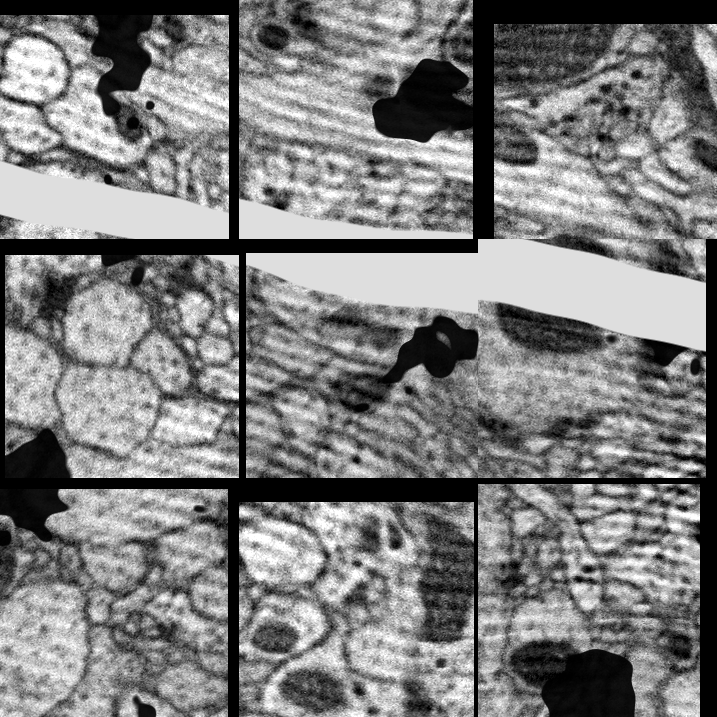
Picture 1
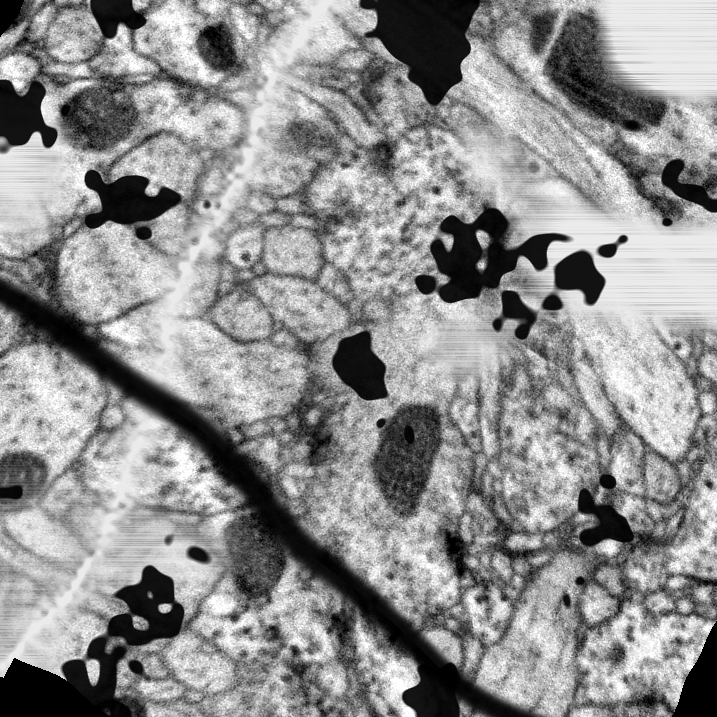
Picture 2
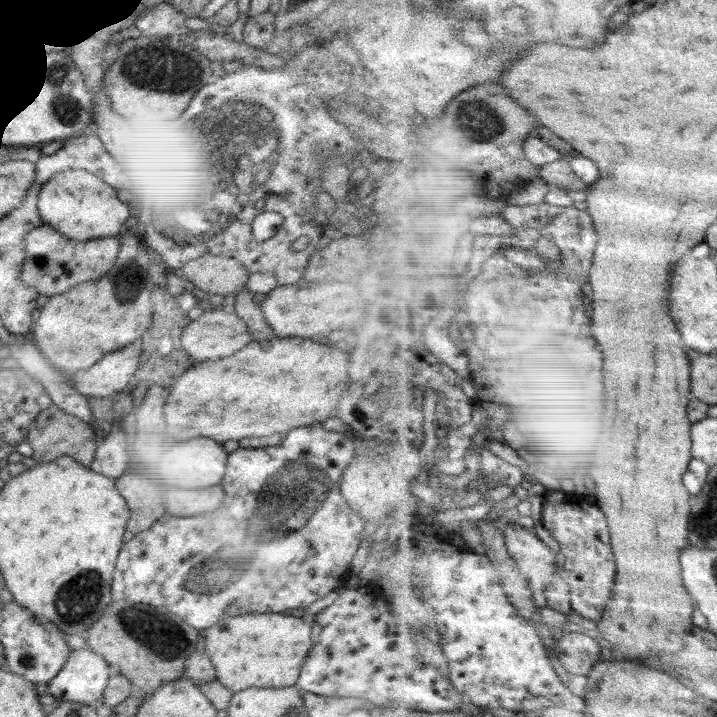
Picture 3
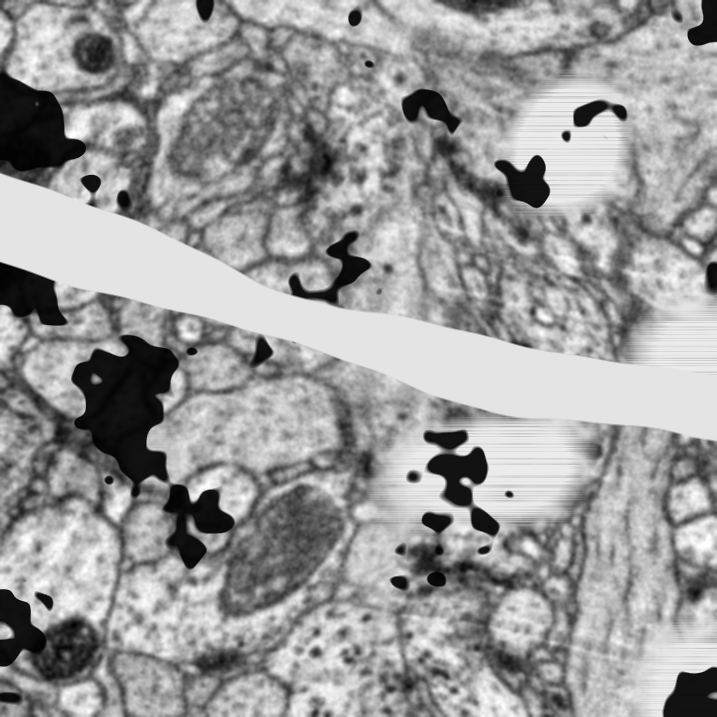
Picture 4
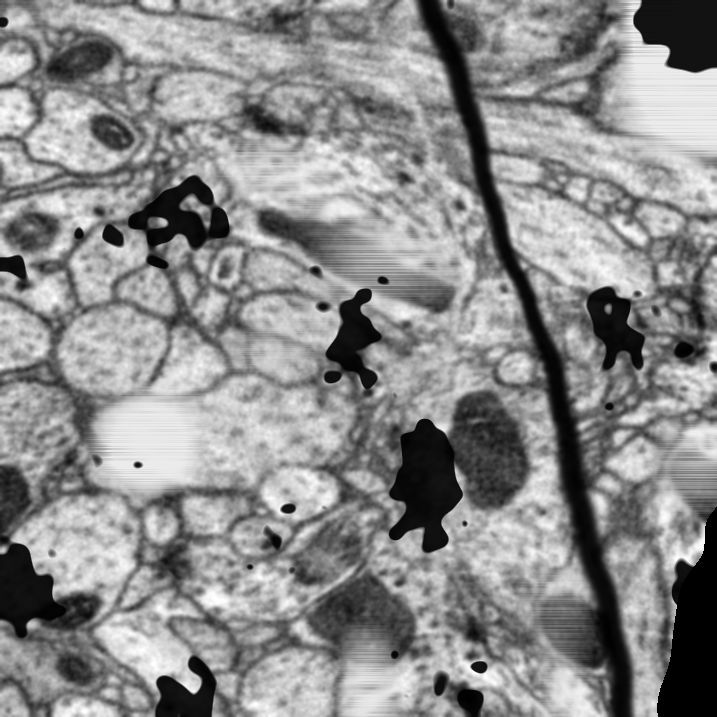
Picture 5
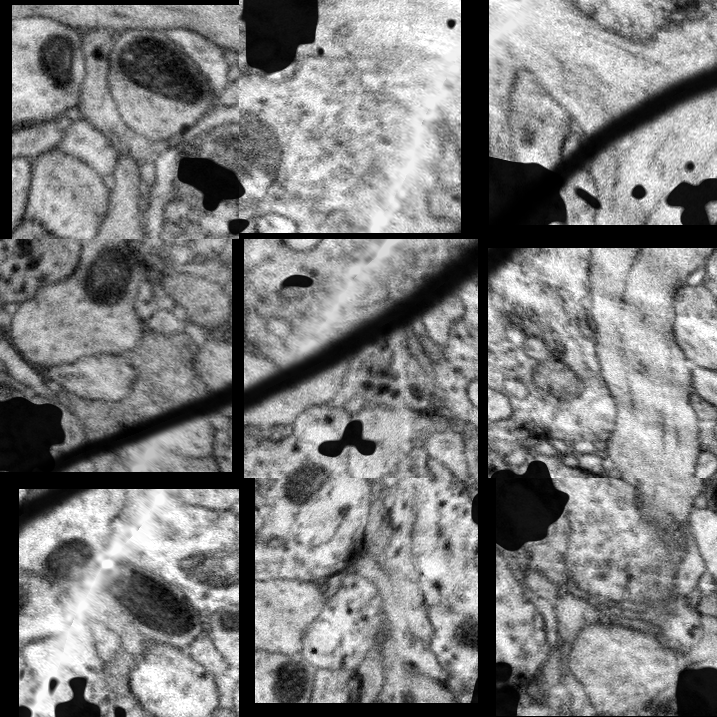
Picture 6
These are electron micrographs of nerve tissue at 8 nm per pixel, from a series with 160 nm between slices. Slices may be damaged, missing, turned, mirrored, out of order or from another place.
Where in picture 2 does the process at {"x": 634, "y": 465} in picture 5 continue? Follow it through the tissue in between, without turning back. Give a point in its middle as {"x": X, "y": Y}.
{"x": 599, "y": 607}

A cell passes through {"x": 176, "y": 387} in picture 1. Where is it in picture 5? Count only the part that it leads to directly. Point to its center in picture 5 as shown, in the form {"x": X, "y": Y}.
{"x": 150, "y": 288}

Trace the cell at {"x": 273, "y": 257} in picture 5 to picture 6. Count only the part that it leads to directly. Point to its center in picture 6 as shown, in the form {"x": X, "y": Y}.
{"x": 204, "y": 301}

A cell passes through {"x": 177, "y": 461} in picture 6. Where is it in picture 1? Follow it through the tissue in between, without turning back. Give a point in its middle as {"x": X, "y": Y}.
{"x": 219, "y": 593}

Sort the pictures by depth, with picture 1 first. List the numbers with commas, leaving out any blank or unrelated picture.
1, 5, 2, 4, 3, 6

